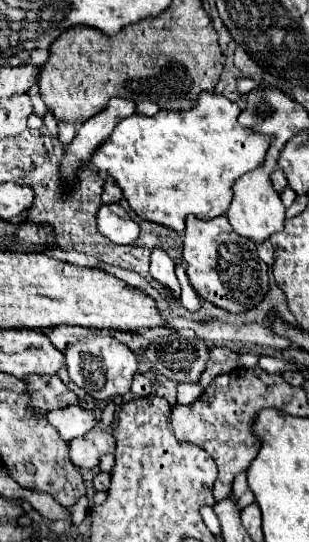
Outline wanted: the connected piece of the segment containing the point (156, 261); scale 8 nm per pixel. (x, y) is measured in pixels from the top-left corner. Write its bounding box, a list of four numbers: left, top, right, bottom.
[149,247,181,297]

